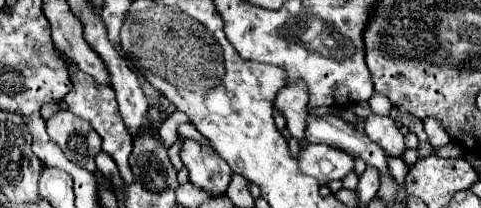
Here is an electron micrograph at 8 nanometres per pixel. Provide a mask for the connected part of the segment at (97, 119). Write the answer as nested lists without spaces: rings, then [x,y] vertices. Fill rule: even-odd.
[[[65,59],[67,63],[67,71],[69,71],[69,77],[71,77],[71,83],[73,83],[73,91],[67,93],[65,101],[69,105],[69,111],[73,111],[75,115],[87,119],[91,123],[91,127],[101,135],[103,139],[103,151],[109,153],[117,167],[119,167],[119,173],[123,177],[125,183],[131,183],[133,175],[131,175],[131,169],[129,169],[129,155],[131,155],[131,135],[125,127],[125,121],[119,113],[119,107],[115,103],[115,91],[111,91],[109,85],[99,85],[91,75],[83,73],[77,69],[77,65],[73,65],[69,59]]]

